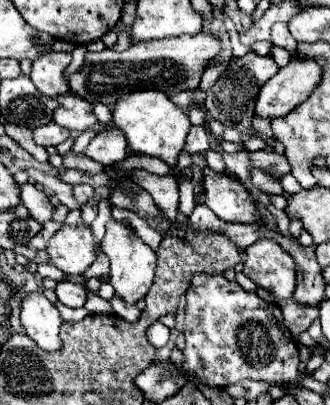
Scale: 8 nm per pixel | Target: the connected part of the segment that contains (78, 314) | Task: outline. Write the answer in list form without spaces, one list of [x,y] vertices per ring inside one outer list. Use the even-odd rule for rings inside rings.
[[[56,303],[56,307],[58,307],[64,321],[80,321],[80,319],[84,319],[88,315],[88,311],[84,307],[82,309],[68,309],[68,307],[58,305],[58,303]]]

